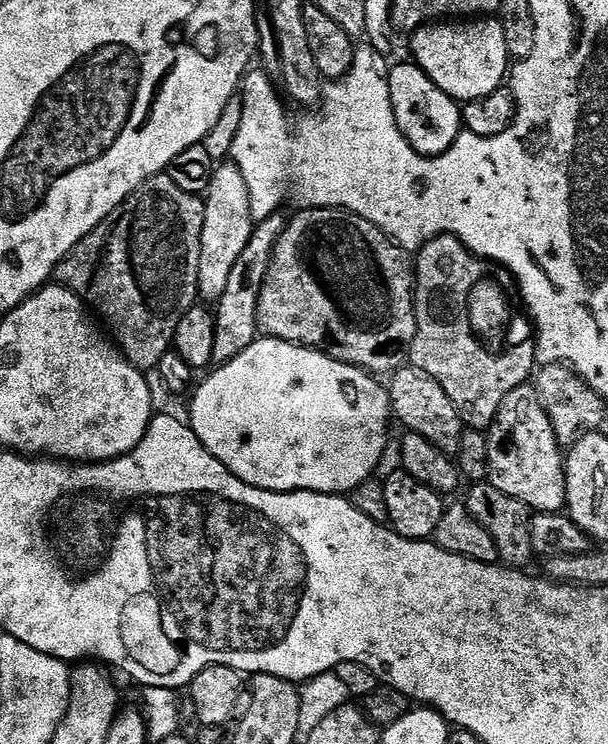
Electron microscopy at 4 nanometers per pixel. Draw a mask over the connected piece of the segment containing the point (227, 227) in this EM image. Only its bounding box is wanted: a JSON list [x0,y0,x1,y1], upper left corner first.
[198,162,254,302]

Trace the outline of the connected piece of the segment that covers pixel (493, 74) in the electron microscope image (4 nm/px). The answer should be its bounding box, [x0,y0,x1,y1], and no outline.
[411,18,510,102]

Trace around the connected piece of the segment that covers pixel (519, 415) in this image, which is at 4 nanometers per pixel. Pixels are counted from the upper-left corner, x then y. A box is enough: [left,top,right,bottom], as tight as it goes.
[486,387,566,513]

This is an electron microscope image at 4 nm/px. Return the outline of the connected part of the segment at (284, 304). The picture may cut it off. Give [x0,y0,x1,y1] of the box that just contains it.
[257,208,416,374]

